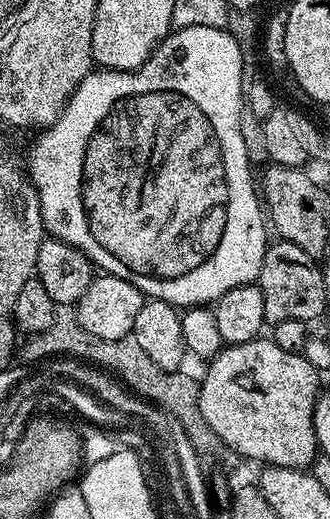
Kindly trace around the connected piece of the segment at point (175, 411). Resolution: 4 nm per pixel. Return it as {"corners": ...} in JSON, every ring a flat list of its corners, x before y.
{"corners":[[62,318,53,324,47,332,31,335,21,345,20,356,23,356,21,359,26,362,42,360,45,356,77,358,83,362,89,362,113,374,131,392,141,396,142,399,157,405,171,420,180,422,184,428,184,433,188,436,188,441,199,457,214,456,218,451,223,451,222,441,214,433,212,426,208,426,208,422,204,422,204,418,200,414,200,406,198,405,199,381,193,380,186,373,186,370,176,372,160,370,160,366,156,366,152,362,152,358,148,358,148,353,140,347,140,342,136,342,136,338,132,334,115,340,96,338,96,334,88,334,88,330,84,330,73,319,64,320]]}

